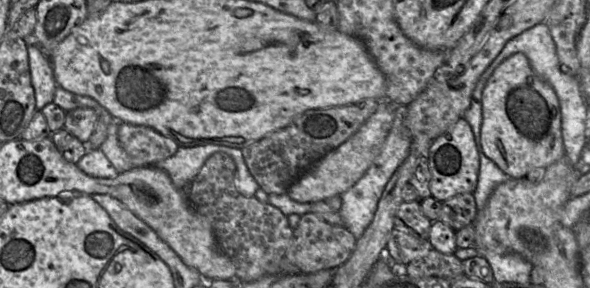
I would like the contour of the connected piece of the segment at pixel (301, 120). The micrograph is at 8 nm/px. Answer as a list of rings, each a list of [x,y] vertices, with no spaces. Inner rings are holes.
[[[366,99],[355,104],[305,111],[286,127],[241,149],[248,170],[266,194],[286,194],[310,167],[351,137],[377,110],[379,101]]]

